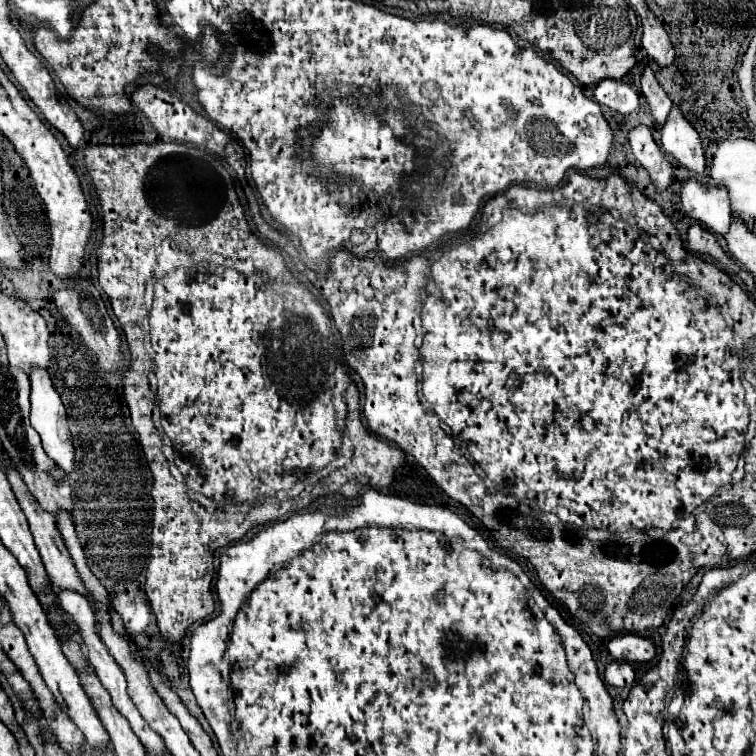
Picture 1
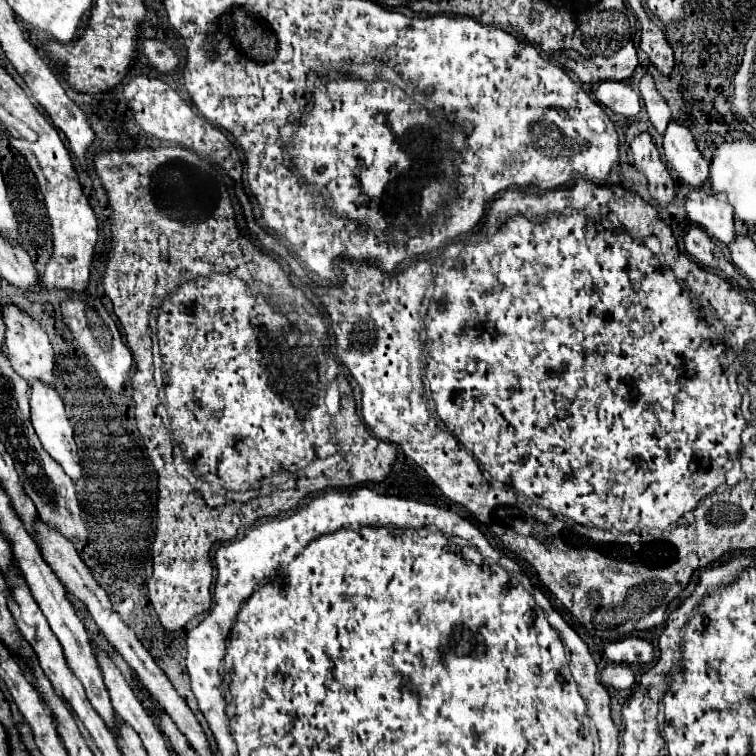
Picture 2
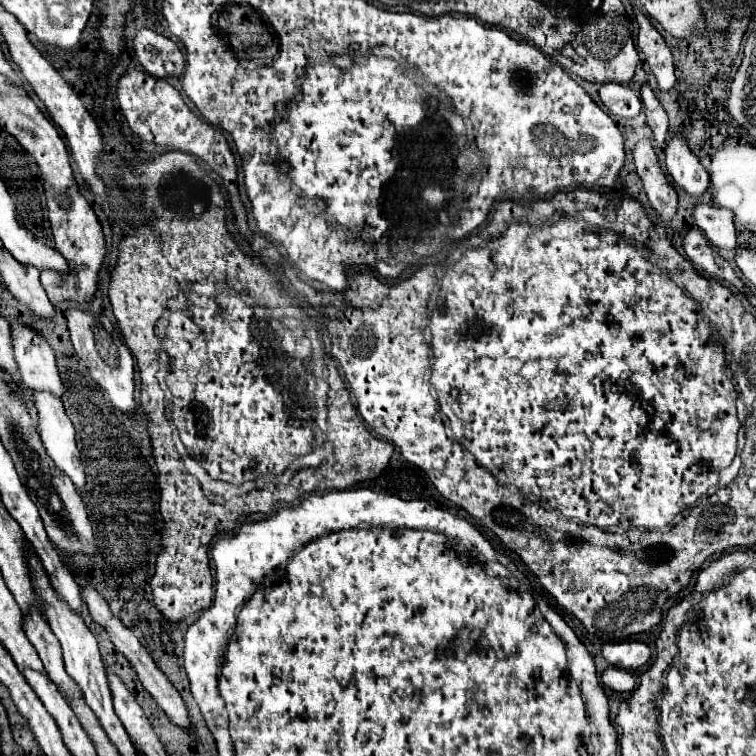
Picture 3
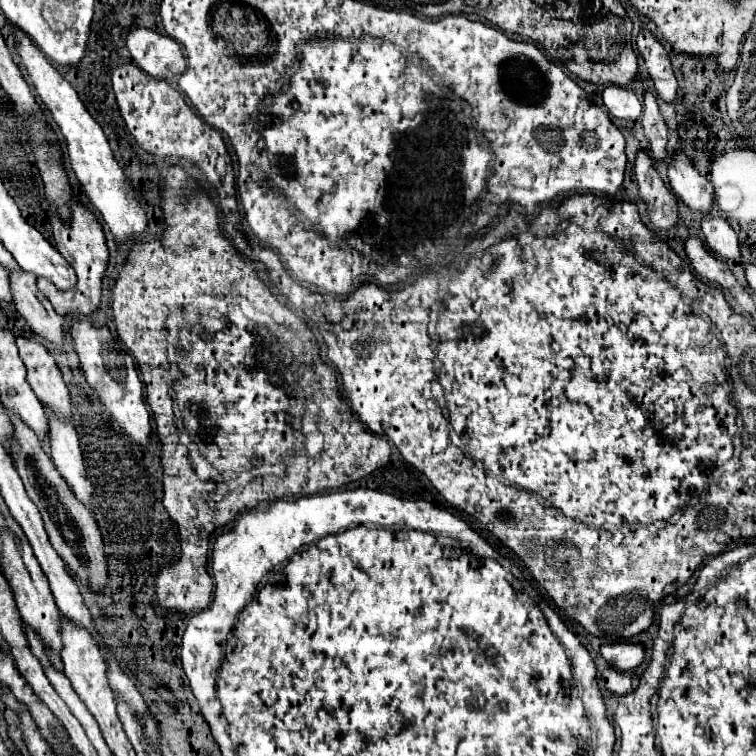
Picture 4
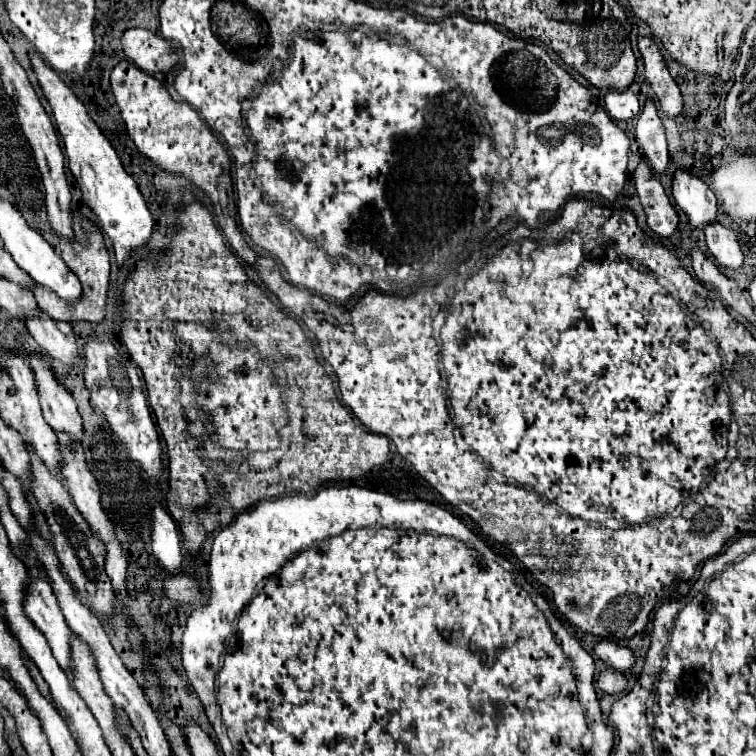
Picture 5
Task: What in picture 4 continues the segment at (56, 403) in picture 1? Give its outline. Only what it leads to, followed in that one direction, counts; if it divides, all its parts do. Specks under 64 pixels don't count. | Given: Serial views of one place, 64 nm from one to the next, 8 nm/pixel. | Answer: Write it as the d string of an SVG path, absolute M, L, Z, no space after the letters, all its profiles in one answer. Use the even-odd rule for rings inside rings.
M44 408L48 418L48 448L50 456L56 464L56 470L68 480L72 486L76 498L90 506L92 502L92 482L86 476L86 466L82 458L82 450L78 444L78 434L72 424L64 422L60 416L56 416L52 410Z

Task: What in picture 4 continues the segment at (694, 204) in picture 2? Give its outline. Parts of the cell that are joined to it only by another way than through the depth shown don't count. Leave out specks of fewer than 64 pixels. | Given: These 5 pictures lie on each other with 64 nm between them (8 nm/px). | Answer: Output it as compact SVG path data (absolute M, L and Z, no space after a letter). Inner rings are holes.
M706 214L702 216L702 232L706 238L706 244L710 246L710 250L728 260L734 262L740 256L740 248L738 248L738 236L732 230L732 226L728 224L728 220L720 214Z

